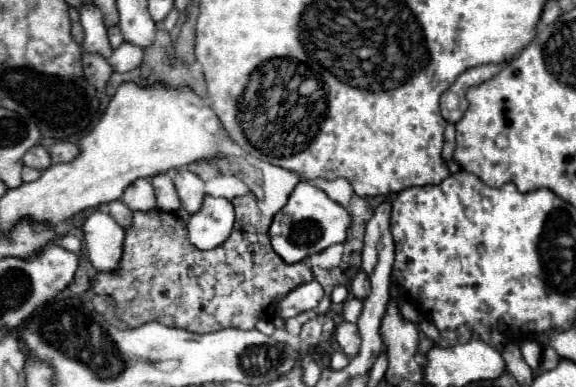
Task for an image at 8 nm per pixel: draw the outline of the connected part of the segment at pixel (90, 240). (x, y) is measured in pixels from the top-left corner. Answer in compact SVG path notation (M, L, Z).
M93 211L83 223L83 243L97 271L115 271L123 253L125 229L107 213Z

